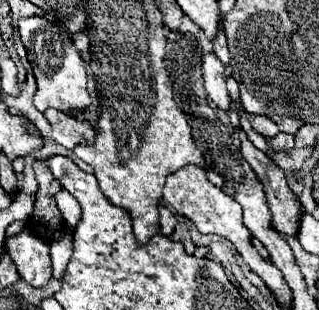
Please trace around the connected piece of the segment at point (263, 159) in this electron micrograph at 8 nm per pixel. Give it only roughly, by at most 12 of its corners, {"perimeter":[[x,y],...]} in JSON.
{"perimeter":[[234,128],[244,160],[264,186],[272,226],[294,236],[300,204],[284,172]]}

